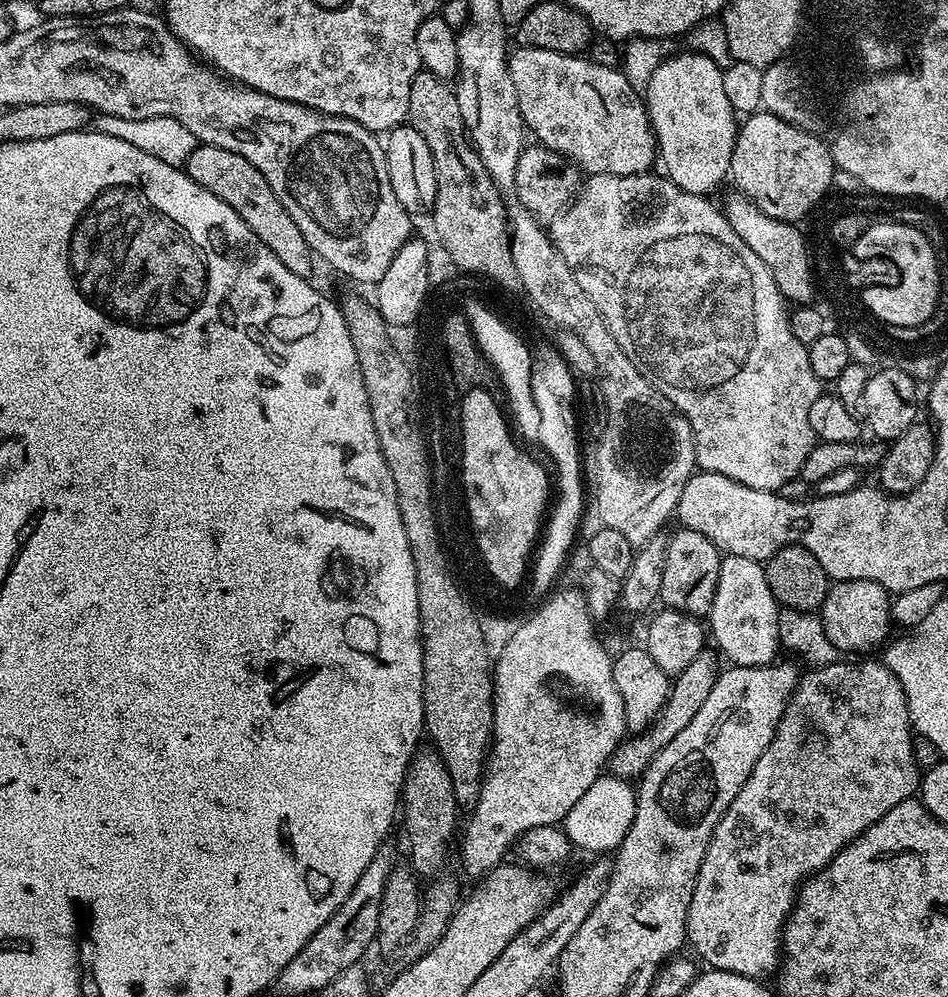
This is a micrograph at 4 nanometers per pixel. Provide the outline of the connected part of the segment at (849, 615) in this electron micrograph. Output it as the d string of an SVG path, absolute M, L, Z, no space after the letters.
M841 580L829 587L824 605L818 609L818 617L824 624L826 638L841 653L868 654L871 648L879 649L889 639L890 594L873 580Z

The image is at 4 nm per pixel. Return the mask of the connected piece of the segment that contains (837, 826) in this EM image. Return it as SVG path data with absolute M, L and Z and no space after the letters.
M872 658L857 659L860 660L857 664L839 662L813 667L801 675L800 683L796 685L795 692L788 699L784 717L778 722L770 746L762 754L762 758L758 758L750 778L746 778L742 790L738 790L734 802L730 802L730 806L722 814L718 826L712 832L710 842L706 846L706 854L702 858L702 866L698 870L694 894L690 898L688 935L686 937L690 948L692 944L693 950L697 952L695 955L701 961L704 959L708 968L742 974L758 981L771 977L780 966L784 922L788 919L788 913L792 911L792 905L796 903L796 894L800 885L809 876L825 868L844 849L844 845L856 840L867 828L874 826L874 822L878 822L878 818L882 818L887 812L894 810L894 806L898 806L898 802L911 800L917 795L922 779L922 769L916 765L912 749L914 729L912 720L908 717L906 694L898 682L898 678L883 662L879 659L868 659Z

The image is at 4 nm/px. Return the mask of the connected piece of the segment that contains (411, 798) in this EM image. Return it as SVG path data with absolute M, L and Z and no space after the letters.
M435 750L421 751L412 757L404 776L402 789L402 824L408 827L408 844L412 847L410 867L417 877L432 878L448 858L448 847L456 832L458 805L454 794L454 782L450 782L450 770Z

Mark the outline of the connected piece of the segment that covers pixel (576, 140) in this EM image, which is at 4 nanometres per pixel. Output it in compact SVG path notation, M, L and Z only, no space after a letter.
M520 46L508 58L510 78L518 94L518 108L524 127L537 136L543 147L559 152L565 160L576 165L588 176L614 174L615 176L643 176L658 160L656 137L648 122L648 110L641 93L629 82L619 67L595 64L583 60L583 55L564 56L554 50Z

